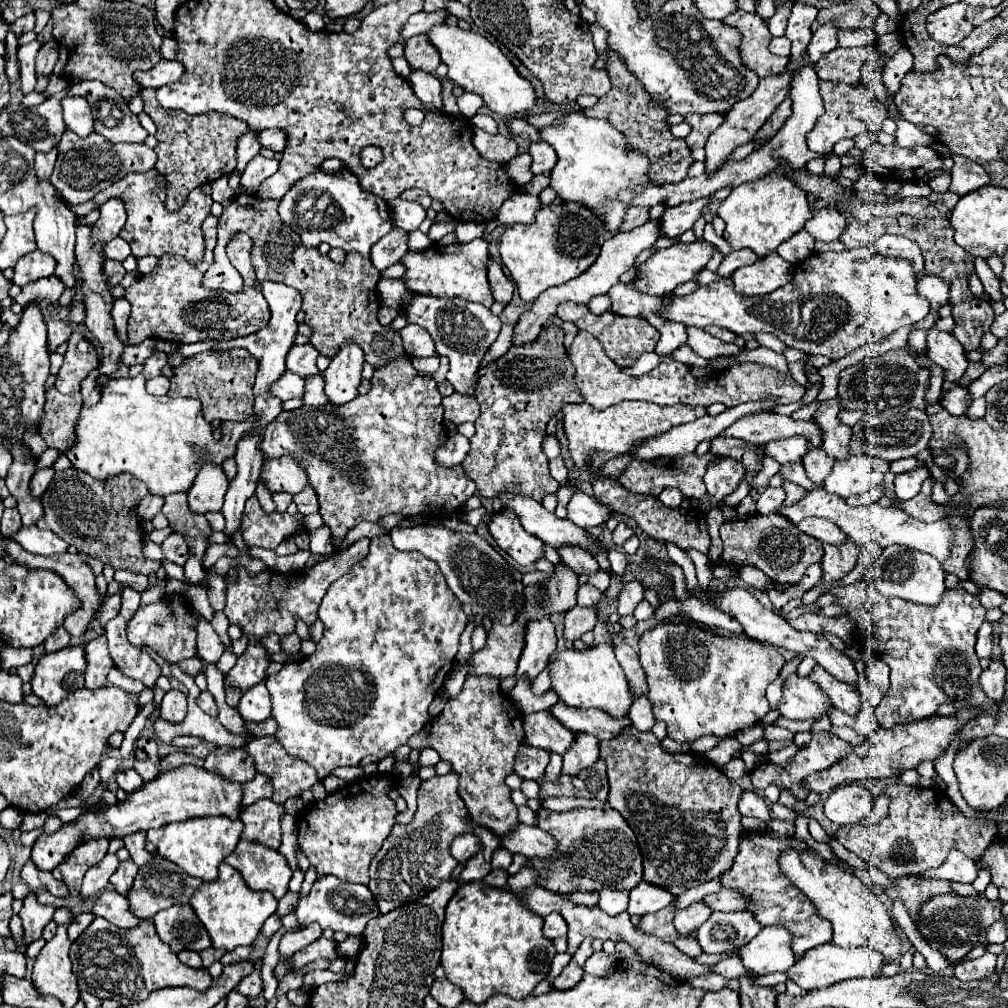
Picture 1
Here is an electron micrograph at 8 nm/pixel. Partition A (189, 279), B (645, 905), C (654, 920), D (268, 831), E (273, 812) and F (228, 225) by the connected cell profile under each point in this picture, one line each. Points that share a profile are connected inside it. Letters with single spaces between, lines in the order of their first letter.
A
B
C
D E
F

